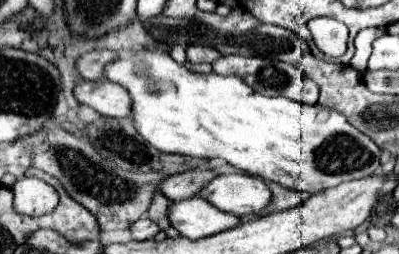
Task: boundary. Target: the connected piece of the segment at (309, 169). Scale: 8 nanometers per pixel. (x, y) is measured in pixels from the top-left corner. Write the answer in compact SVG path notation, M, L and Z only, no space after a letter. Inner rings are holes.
M144 49L130 59L120 57L106 67L106 79L122 83L130 91L134 127L158 151L204 159L220 157L264 181L306 193L362 179L380 169L376 143L354 131L342 113L286 97L260 95L234 75L190 73L158 49Z

